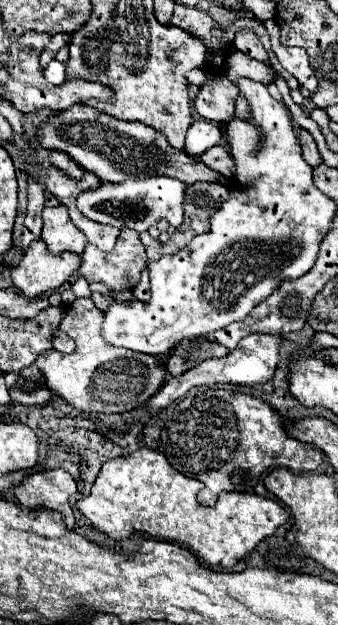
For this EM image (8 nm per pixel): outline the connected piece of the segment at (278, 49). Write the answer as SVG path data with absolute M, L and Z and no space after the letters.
M266 20L266 30L270 32L270 38L272 38L272 50L274 54L278 56L280 64L292 74L296 76L296 80L300 82L300 86L308 88L312 94L316 92L316 74L315 70L312 70L310 66L310 60L308 60L308 54L304 48L298 48L298 46L286 46L280 42L280 26L276 20Z

